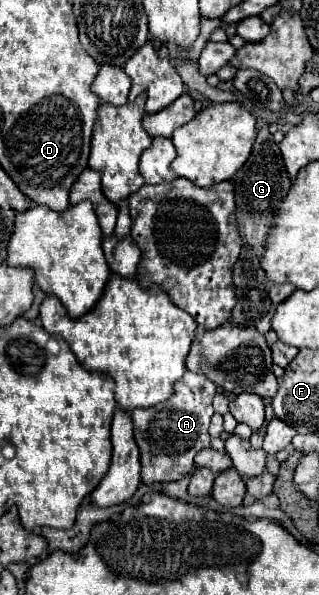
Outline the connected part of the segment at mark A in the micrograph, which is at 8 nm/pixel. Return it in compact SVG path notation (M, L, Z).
M184 372L184 376L174 384L174 394L168 402L150 406L146 410L132 410L134 420L134 438L140 448L142 462L142 480L144 482L172 482L194 470L194 456L202 448L210 446L210 418L212 398L216 386L202 374Z

